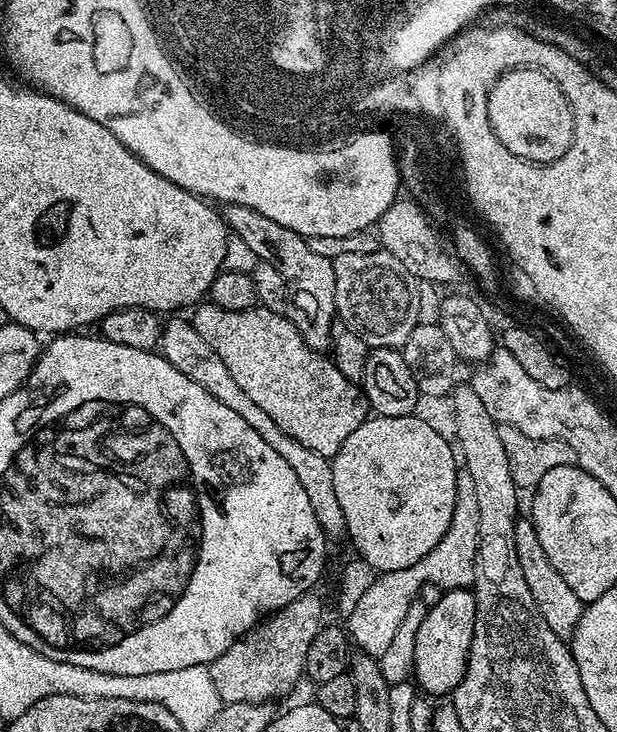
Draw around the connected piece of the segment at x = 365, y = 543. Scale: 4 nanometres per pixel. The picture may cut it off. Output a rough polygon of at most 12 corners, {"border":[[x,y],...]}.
{"border":[[373,415],[331,457],[355,555],[426,558],[457,453],[419,415]]}

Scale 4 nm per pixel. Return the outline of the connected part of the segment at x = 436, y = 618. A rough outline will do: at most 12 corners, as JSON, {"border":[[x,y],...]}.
{"border":[[449,588],[414,642],[414,680],[447,697],[466,674],[476,593]]}

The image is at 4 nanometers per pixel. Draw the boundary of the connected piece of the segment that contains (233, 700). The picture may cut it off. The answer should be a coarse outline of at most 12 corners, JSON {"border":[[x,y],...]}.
{"border":[[294,598],[208,665],[224,704],[267,704],[304,676],[325,623]]}

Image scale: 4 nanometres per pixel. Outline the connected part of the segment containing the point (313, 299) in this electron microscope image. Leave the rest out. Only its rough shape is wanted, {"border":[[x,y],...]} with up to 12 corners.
{"border":[[226,204],[231,235],[282,274],[290,319],[327,353],[337,319],[332,260],[305,237]]}

